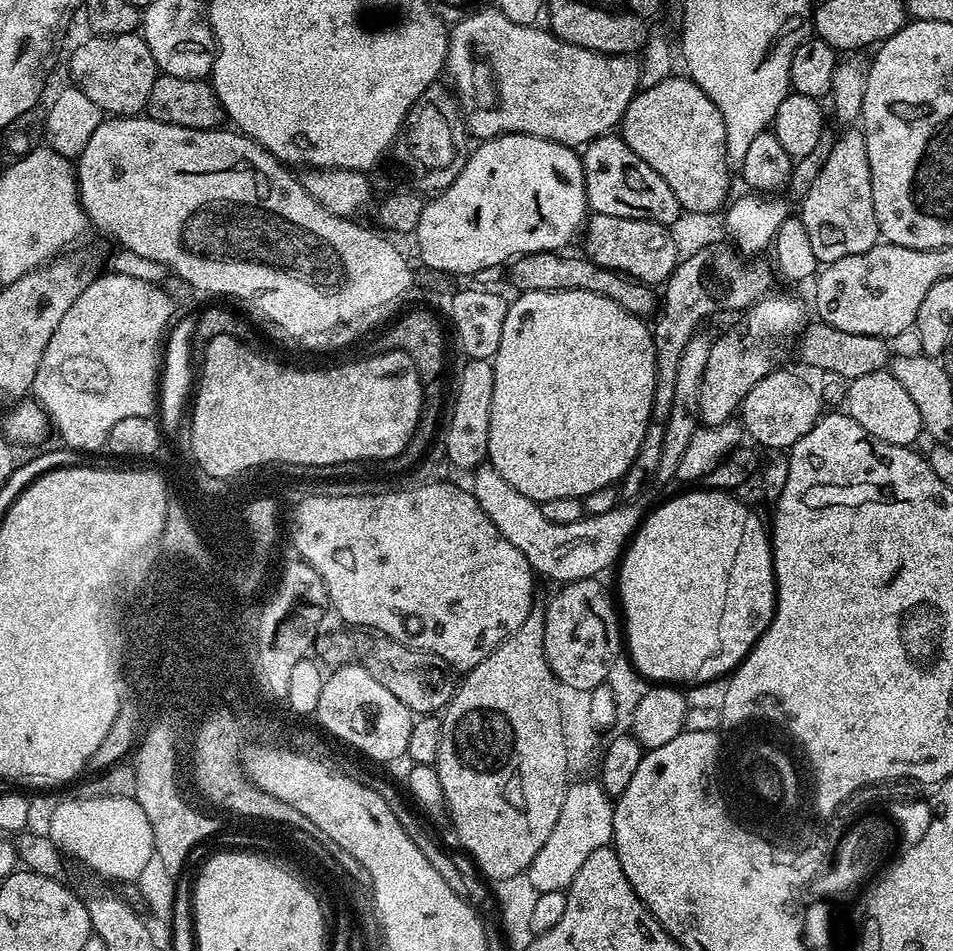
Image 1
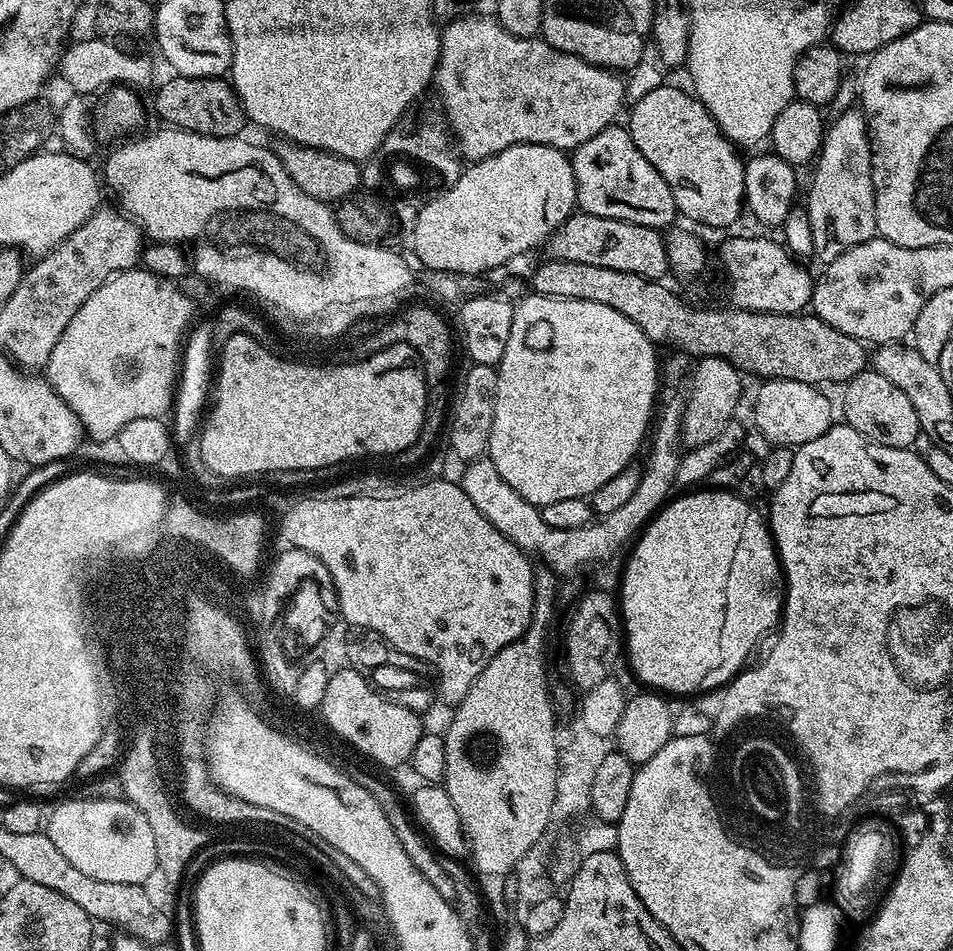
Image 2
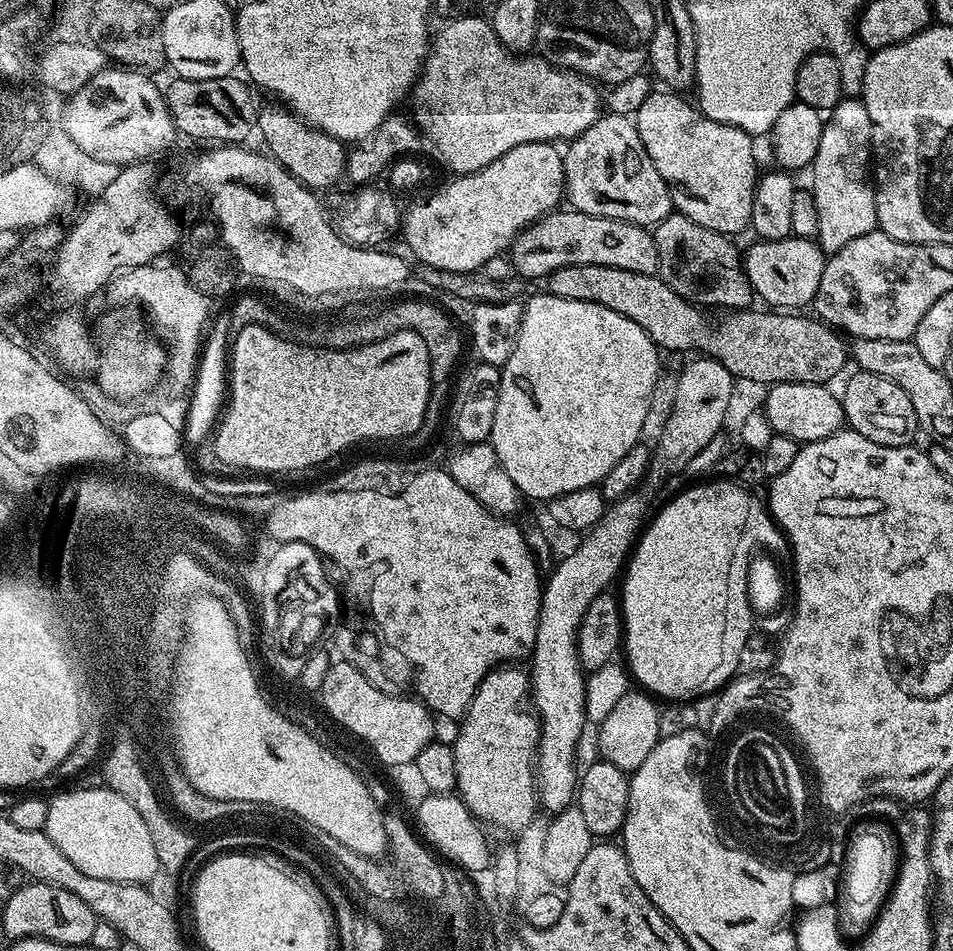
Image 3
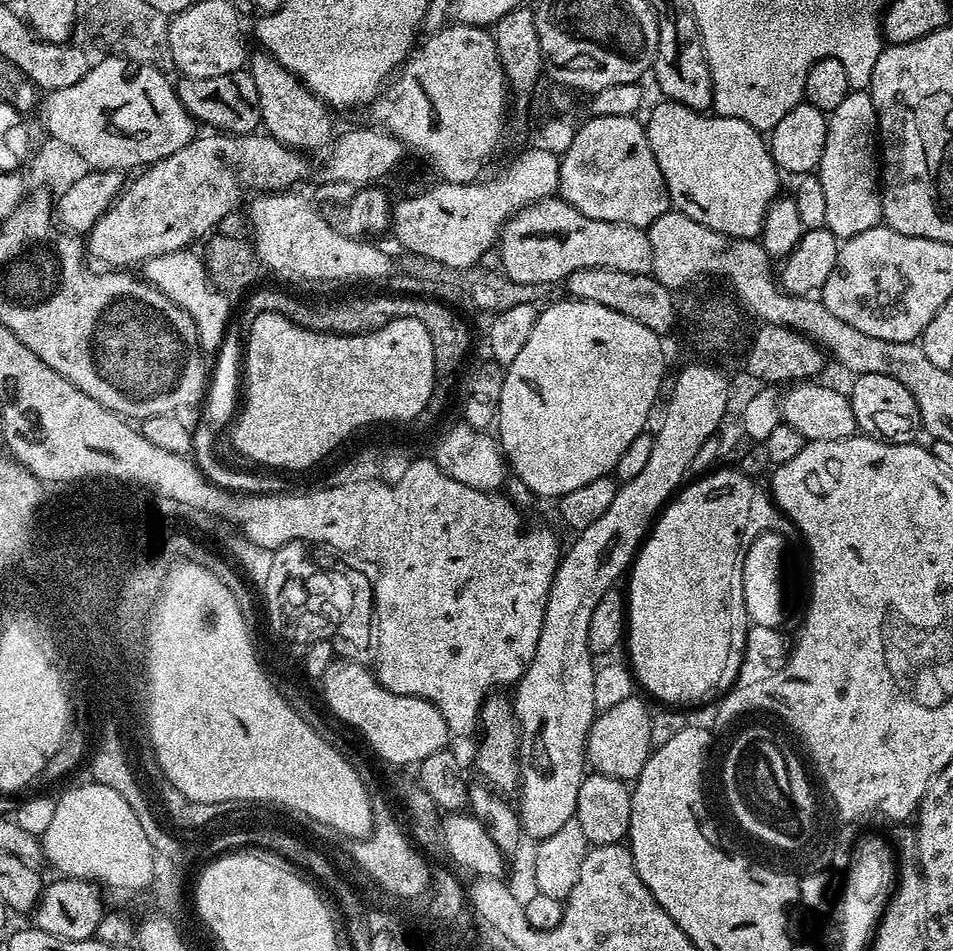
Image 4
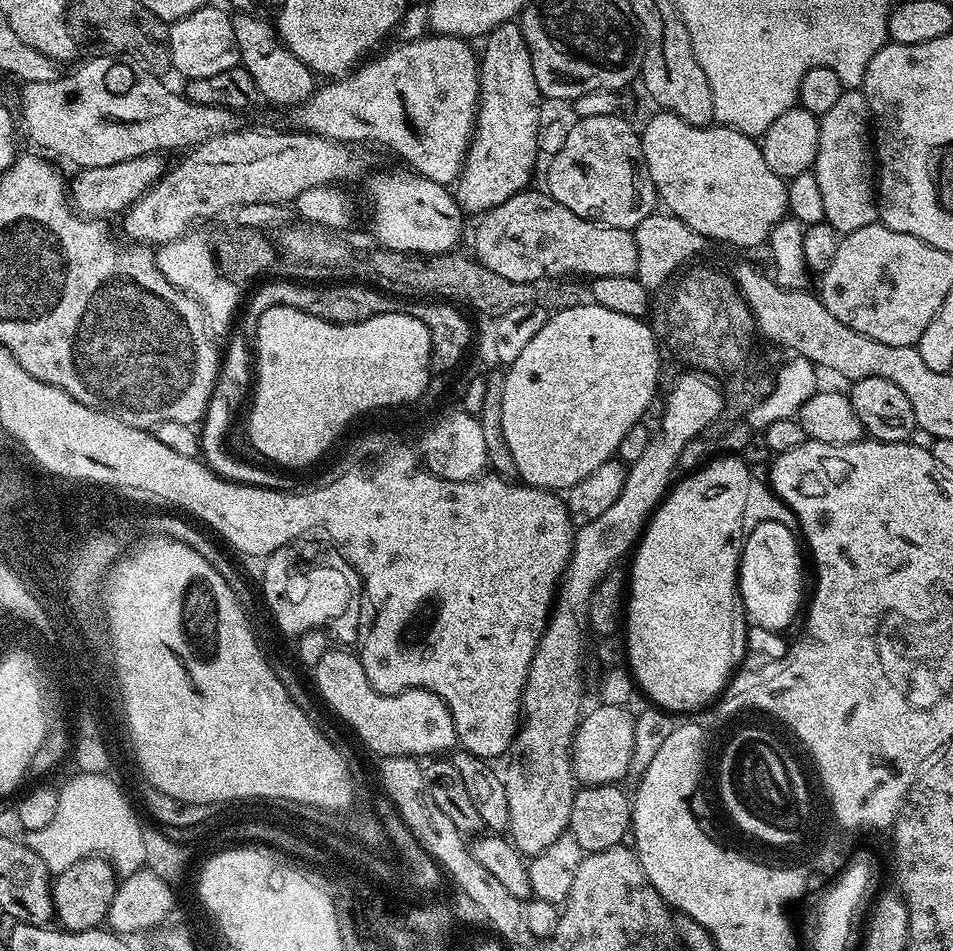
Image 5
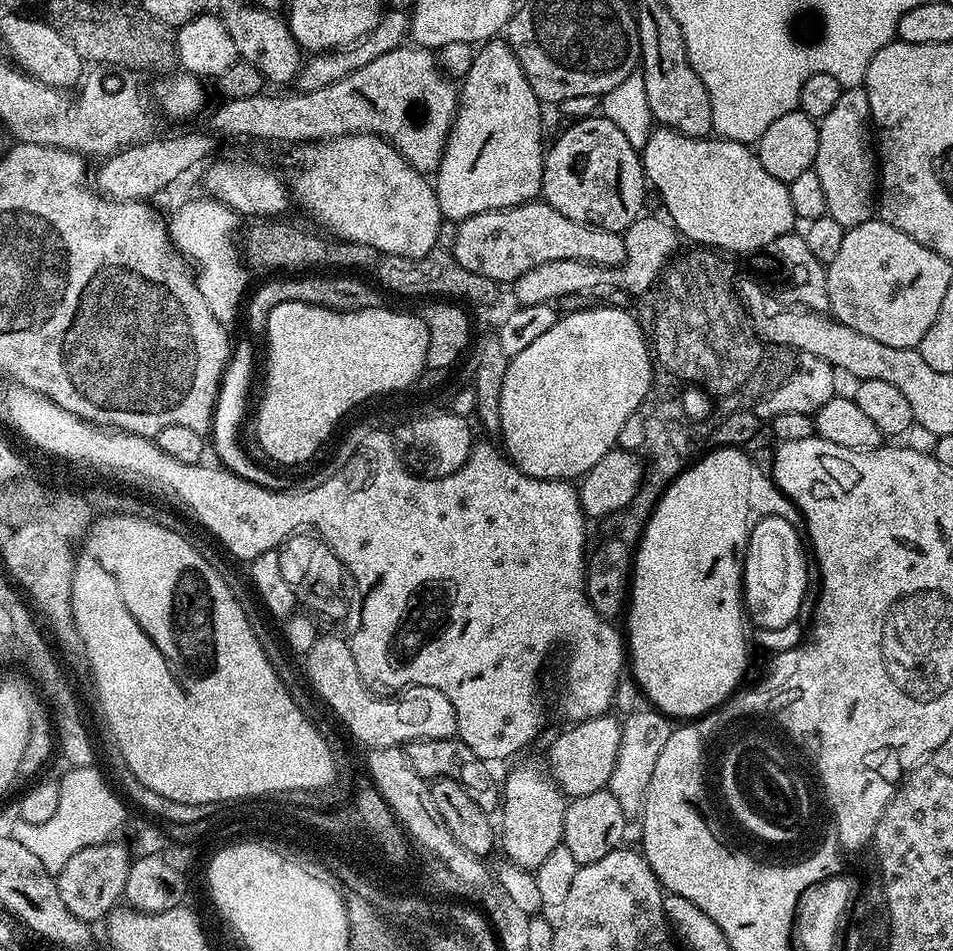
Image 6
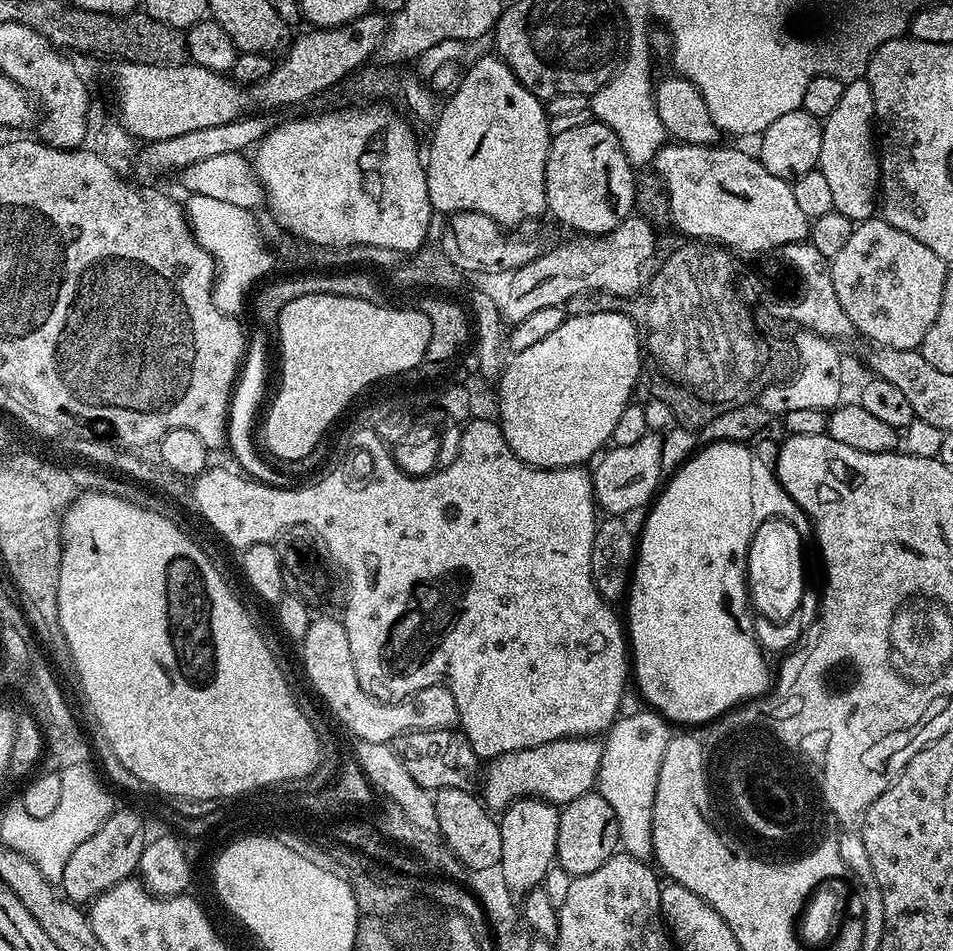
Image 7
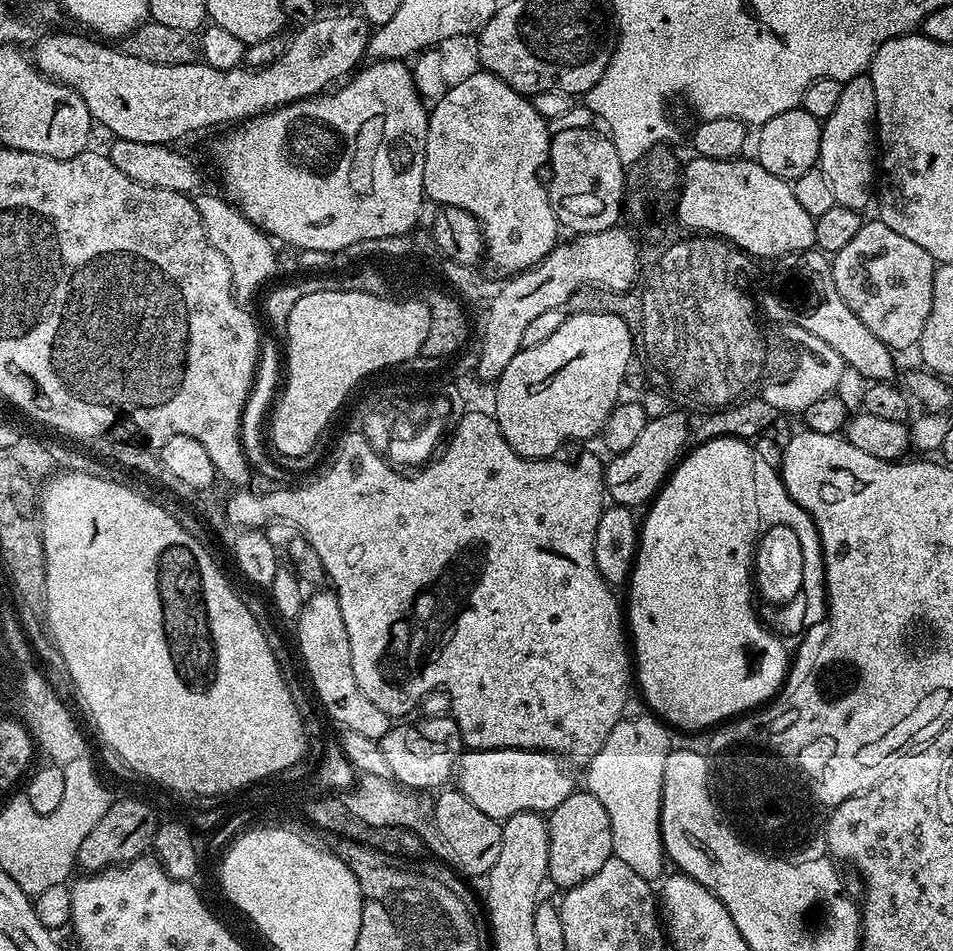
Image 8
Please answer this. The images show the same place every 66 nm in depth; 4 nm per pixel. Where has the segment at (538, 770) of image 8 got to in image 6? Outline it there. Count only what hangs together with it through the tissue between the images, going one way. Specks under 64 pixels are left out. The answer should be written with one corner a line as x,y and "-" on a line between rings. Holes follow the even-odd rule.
612,714
595,716
592,720
573,723
568,726
572,728
566,729
553,740
548,748
546,768
565,797
575,798
607,789
614,762
618,758
620,726
621,721
615,720

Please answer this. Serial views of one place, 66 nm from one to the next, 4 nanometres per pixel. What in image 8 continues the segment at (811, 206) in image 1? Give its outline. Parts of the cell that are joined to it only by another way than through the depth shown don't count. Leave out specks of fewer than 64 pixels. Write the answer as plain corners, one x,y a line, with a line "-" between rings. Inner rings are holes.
868,75
856,76
853,80
842,83
842,95
838,97
838,106
834,114
822,122
822,146
818,167
830,182
830,190
834,190
836,203
843,208
864,210
868,199
874,196
874,181
878,176
878,152
874,147
874,121
876,118
876,103
874,102
874,86

